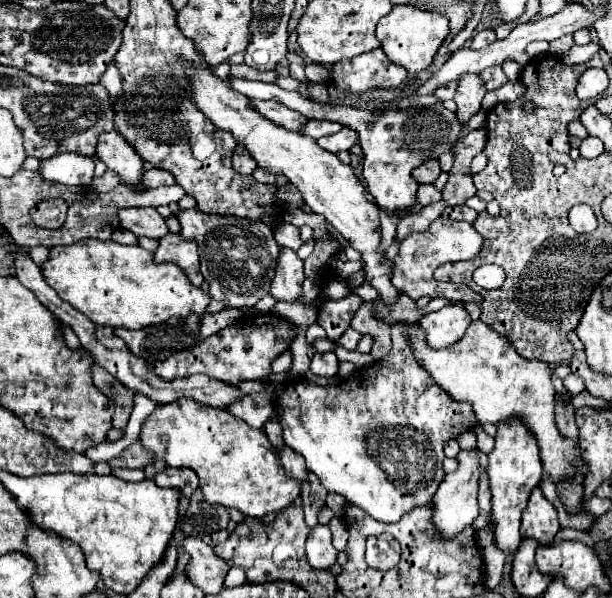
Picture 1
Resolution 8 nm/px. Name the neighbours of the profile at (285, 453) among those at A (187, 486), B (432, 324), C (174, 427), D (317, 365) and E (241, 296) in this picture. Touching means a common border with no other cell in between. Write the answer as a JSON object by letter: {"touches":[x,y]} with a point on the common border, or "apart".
{"A":"apart","B":"apart","C":{"touches":[284,468]},"D":"apart","E":"apart"}

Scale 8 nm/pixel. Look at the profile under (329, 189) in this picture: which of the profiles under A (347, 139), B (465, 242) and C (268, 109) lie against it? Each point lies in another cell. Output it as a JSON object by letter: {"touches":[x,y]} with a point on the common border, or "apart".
{"A":{"touches":[325,149]},"B":{"touches":[391,279]},"C":{"touches":[271,119]}}

